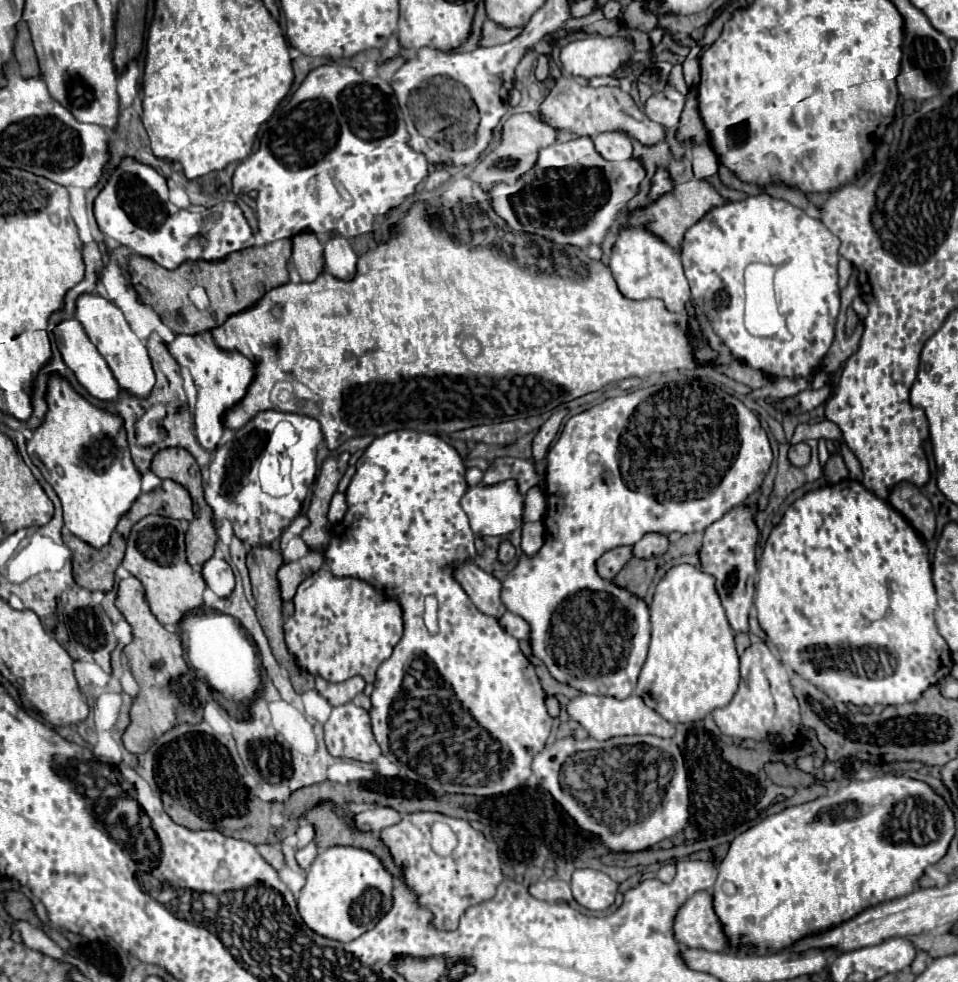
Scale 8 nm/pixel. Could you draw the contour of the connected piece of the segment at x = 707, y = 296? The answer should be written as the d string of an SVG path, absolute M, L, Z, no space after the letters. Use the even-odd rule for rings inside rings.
M763 192L757 196L747 196L745 200L739 202L725 202L709 210L705 218L695 222L685 232L679 254L695 304L705 312L713 332L731 350L731 354L739 360L745 360L751 368L761 370L769 378L793 380L793 378L807 378L815 374L835 338L835 324L839 314L839 284L837 284L839 244L841 244L839 238L831 234L821 220L811 218L801 208L795 208L785 200L777 200ZM751 262L765 262L777 268L775 292L779 300L779 312L787 316L787 326L793 334L791 340L759 338L747 332L743 324L743 308L745 308L743 270Z

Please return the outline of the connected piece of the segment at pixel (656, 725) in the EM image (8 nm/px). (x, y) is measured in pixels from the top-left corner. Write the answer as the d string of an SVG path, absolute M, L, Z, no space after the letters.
M579 694L569 700L567 714L571 720L579 722L589 732L589 736L595 740L609 740L609 738L627 736L627 734L653 734L653 736L661 736L661 738L671 738L675 734L673 724L663 720L655 710L647 708L645 702L637 694L631 694L625 700L617 700L611 696Z

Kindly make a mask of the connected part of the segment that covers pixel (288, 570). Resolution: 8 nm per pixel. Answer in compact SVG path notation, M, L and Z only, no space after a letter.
M311 550L307 556L295 560L295 562L285 562L281 570L277 572L277 580L281 586L281 598L291 600L297 592L297 586L313 572L317 572L323 566L323 554Z

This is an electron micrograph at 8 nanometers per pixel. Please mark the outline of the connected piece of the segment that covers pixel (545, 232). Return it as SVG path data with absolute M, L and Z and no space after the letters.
M579 136L541 148L537 166L525 172L517 184L497 184L491 190L491 206L517 232L539 234L557 244L587 248L589 244L603 242L623 206L637 196L645 174L639 158L609 162L597 154L591 136Z

